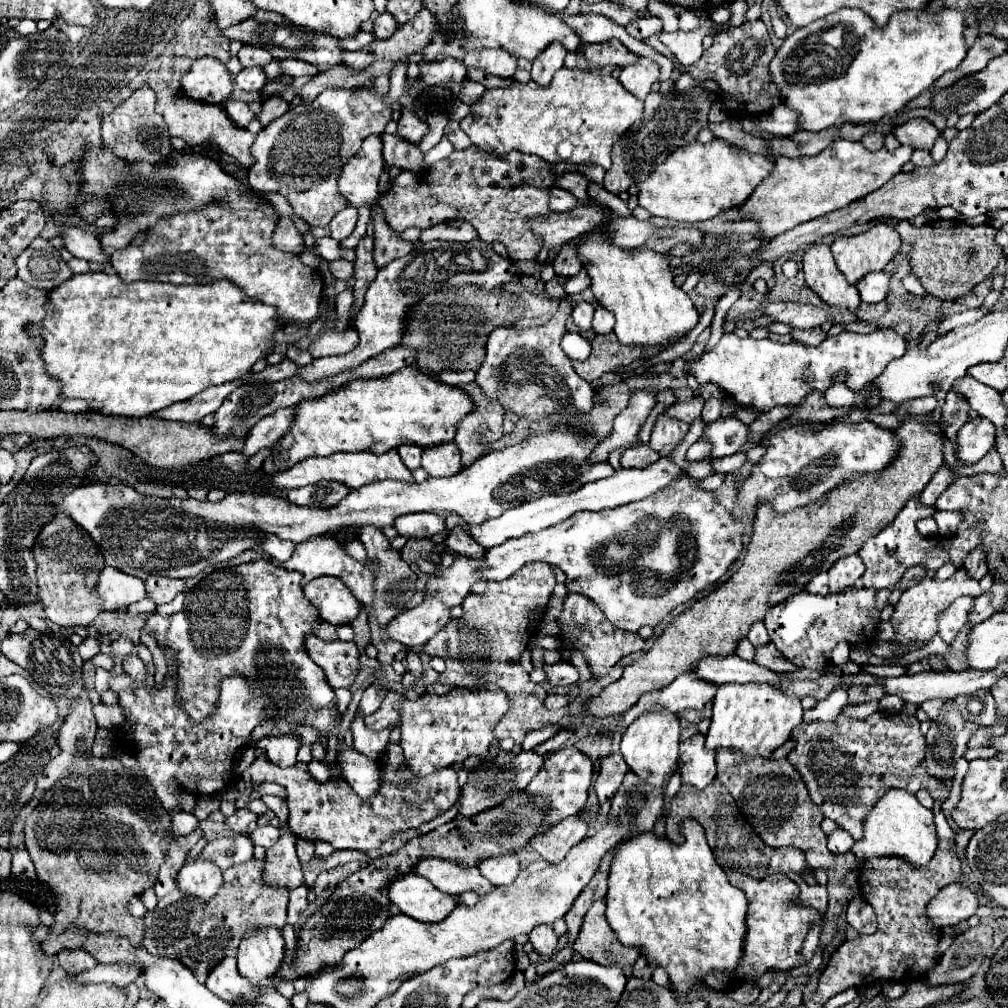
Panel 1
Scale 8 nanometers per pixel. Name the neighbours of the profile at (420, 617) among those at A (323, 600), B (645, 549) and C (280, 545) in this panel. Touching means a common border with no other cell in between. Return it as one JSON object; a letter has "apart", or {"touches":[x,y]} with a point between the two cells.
{"A":"apart","B":{"touches":[439,601]},"C":"apart"}

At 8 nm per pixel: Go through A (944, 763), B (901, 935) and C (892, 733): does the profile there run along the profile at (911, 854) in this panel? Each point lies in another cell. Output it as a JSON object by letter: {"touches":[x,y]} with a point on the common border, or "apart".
{"A":"apart","B":{"touches":[903,859]},"C":{"touches":[877,802]}}

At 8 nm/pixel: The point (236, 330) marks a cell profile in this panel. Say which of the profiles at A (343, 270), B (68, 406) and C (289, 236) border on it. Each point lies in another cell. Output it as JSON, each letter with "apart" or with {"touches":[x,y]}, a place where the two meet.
{"A":"apart","B":{"touches":[78,398]},"C":"apart"}

